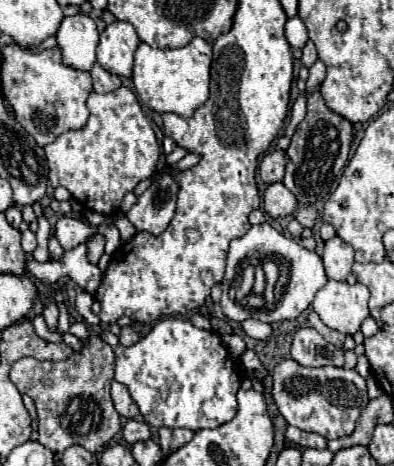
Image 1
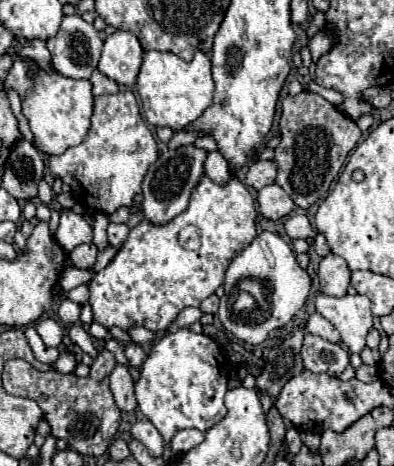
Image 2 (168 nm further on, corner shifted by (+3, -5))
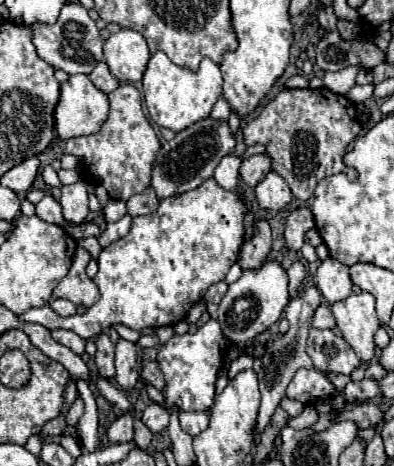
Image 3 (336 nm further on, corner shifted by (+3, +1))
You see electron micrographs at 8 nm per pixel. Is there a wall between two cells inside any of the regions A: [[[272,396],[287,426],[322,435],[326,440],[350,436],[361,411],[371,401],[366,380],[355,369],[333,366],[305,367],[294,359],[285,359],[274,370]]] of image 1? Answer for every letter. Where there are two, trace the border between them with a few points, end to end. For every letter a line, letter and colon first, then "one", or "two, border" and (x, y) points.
A: one

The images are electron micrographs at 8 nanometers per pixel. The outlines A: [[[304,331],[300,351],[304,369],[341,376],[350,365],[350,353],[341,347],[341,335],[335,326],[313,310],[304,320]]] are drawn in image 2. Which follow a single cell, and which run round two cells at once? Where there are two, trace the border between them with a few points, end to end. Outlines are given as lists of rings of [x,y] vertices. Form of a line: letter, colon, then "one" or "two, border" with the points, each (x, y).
A: two, border (305, 332), (315, 333), (328, 341), (339, 344)

